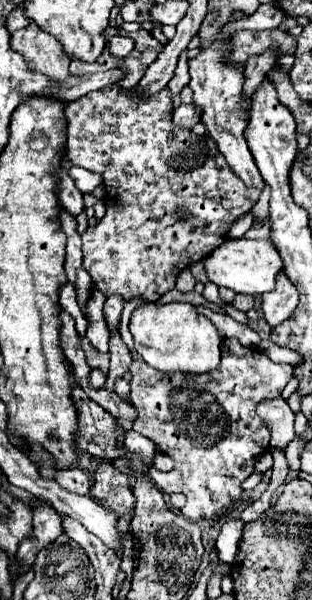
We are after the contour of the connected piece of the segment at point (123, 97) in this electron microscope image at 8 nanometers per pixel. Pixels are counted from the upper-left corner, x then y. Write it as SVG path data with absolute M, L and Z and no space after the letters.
M111 85L111 87L105 87L101 91L93 91L93 93L81 97L77 101L67 103L67 107L65 107L67 135L69 135L69 139L67 139L67 159L71 161L71 165L77 165L77 167L83 167L87 171L103 175L103 183L105 183L103 203L107 207L107 215L95 227L89 227L81 235L81 241L83 241L83 267L89 271L89 275L93 277L97 289L105 297L121 295L123 301L131 301L131 299L157 301L161 295L165 295L167 291L171 291L175 287L177 275L183 269L199 263L201 259L205 259L205 255L209 255L215 247L219 247L227 239L227 231L229 231L231 223L237 221L241 215L251 211L251 207L257 203L261 191L257 187L247 187L245 183L241 183L241 179L237 179L233 169L227 165L225 157L219 153L217 143L209 135L195 135L191 129L181 129L181 127L173 125L173 121L171 121L173 97L171 97L171 91L167 87L161 89L159 93L153 93L153 95L143 97L143 99L139 99L139 91L135 91L135 89L137 87L121 89L117 85Z

